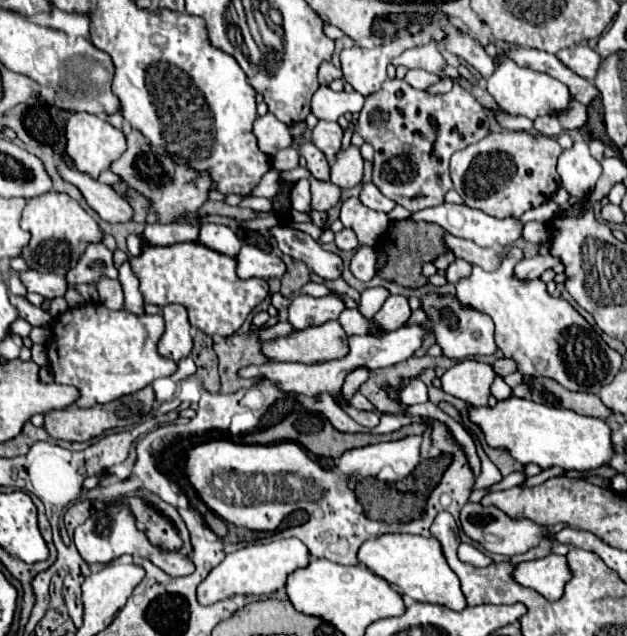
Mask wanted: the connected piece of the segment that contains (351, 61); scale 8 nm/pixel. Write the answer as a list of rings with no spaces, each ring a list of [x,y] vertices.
[[[431,25],[422,26],[420,31],[414,30],[413,34],[405,33],[391,41],[385,43],[381,47],[373,47],[373,49],[363,49],[363,47],[351,47],[351,49],[343,49],[341,51],[341,71],[343,71],[343,79],[363,97],[379,91],[379,87],[383,85],[385,77],[387,77],[387,65],[391,63],[391,59],[395,55],[400,55],[404,50],[421,46],[427,43],[427,39],[435,39],[439,45],[443,45],[443,29],[439,27],[431,27]]]

